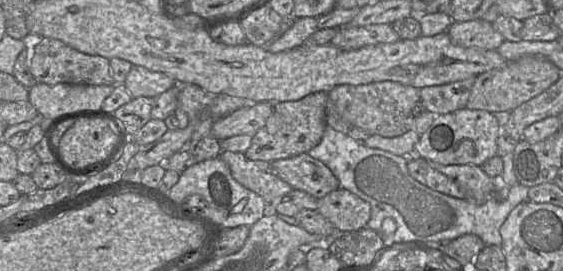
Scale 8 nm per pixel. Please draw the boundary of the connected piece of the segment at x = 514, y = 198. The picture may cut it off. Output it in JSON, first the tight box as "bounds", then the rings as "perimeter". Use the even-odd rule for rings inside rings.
{"bounds":[308,126,530,245],"perimeter":[[[326,126],[321,142],[309,150],[308,154],[314,159],[325,163],[334,173],[339,181],[339,185],[354,194],[358,195],[371,205],[371,217],[367,227],[379,233],[384,241],[382,234],[383,222],[386,218],[392,218],[396,223],[396,229],[393,234],[387,236],[385,244],[390,242],[415,243],[429,242],[437,240],[453,240],[466,234],[475,234],[479,236],[486,245],[502,245],[502,236],[500,228],[506,221],[510,212],[521,202],[529,199],[528,191],[530,187],[516,183],[508,188],[508,196],[503,201],[498,201],[491,196],[483,204],[475,204],[467,199],[455,198],[438,191],[435,191],[417,180],[415,180],[408,171],[409,157],[396,155],[385,150],[370,148],[363,142]]]}

